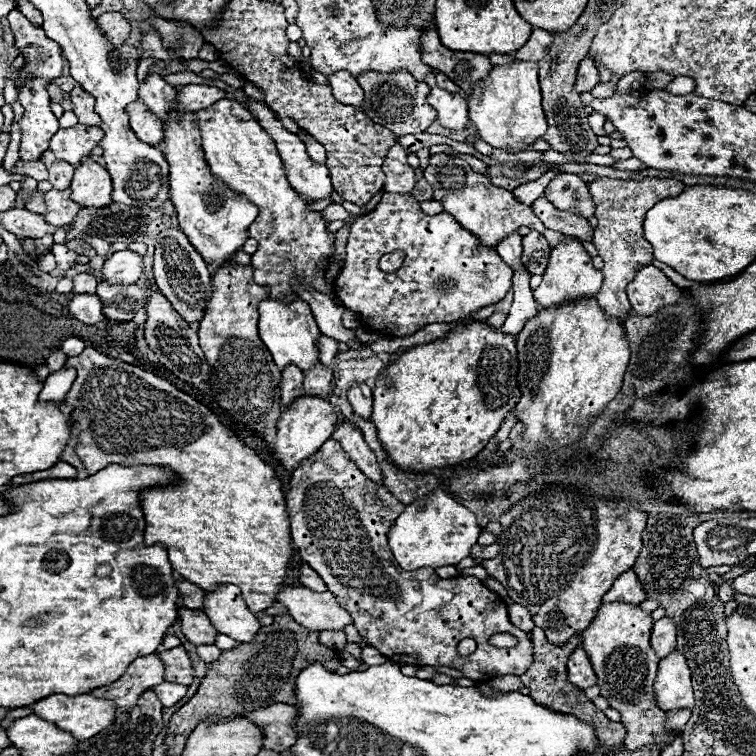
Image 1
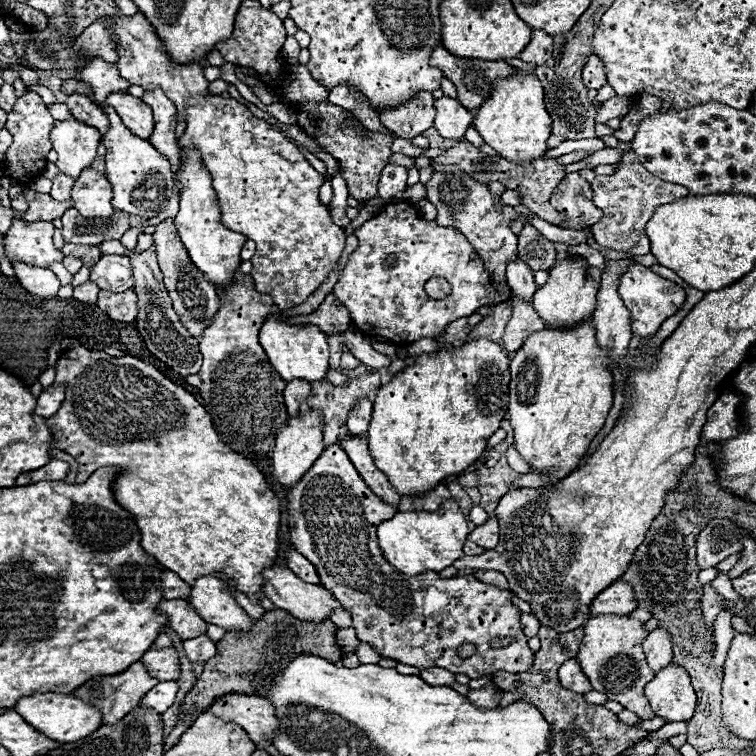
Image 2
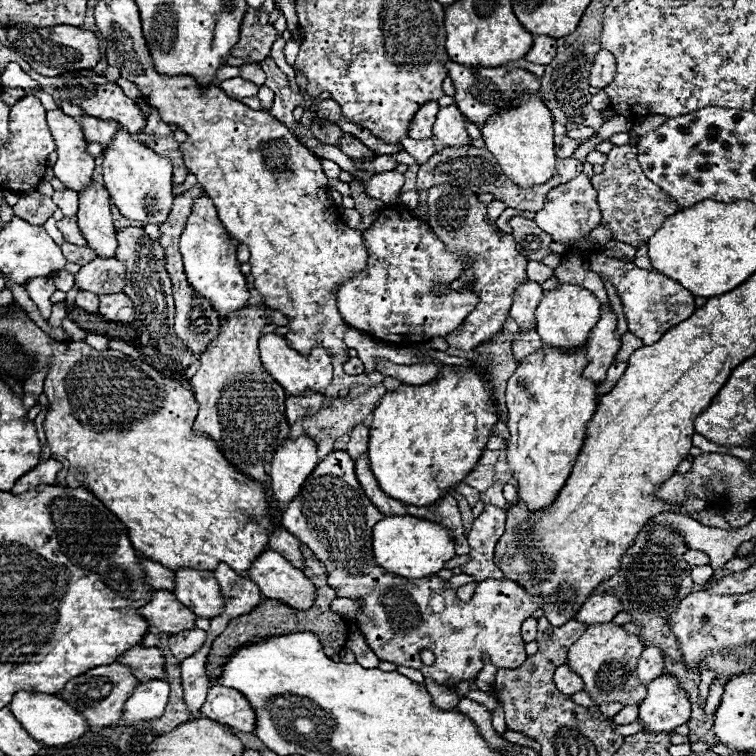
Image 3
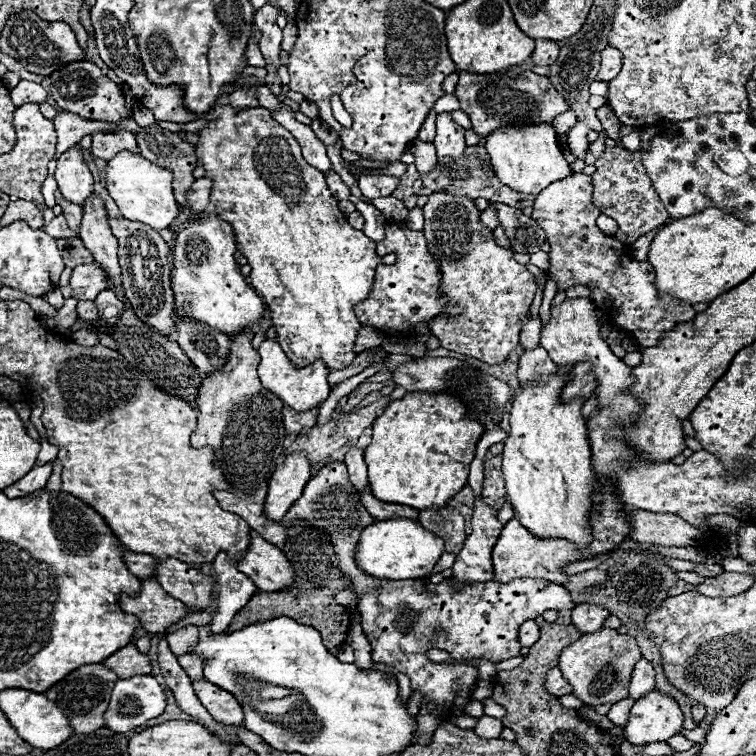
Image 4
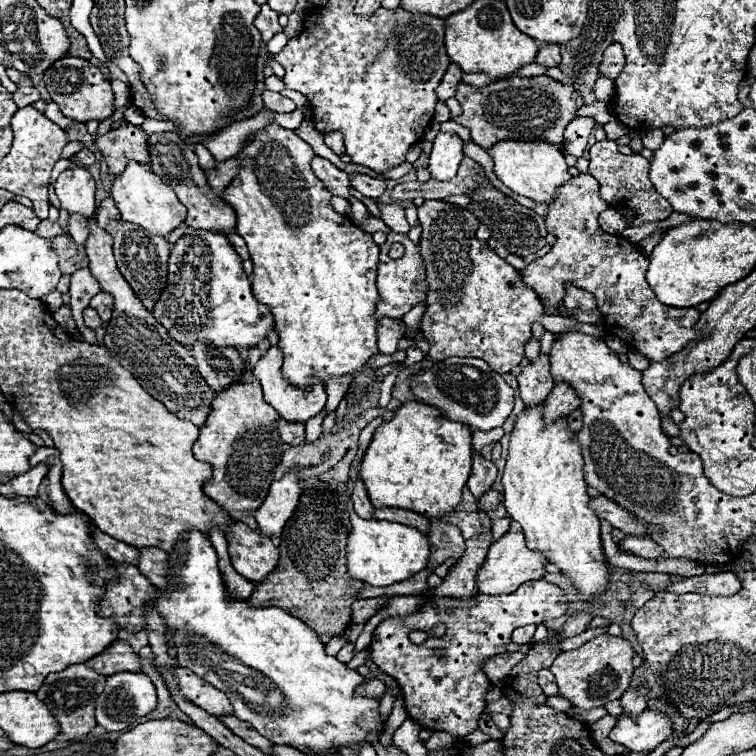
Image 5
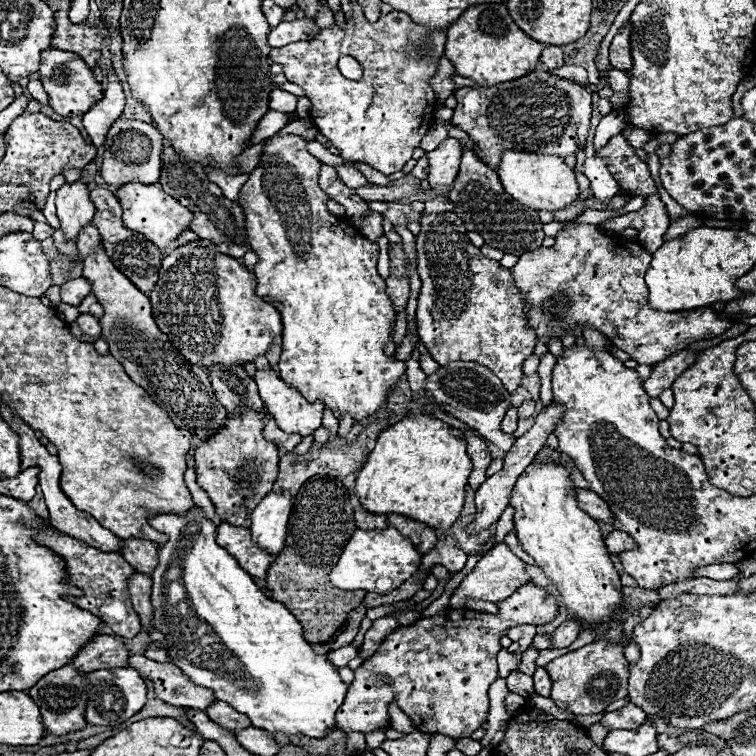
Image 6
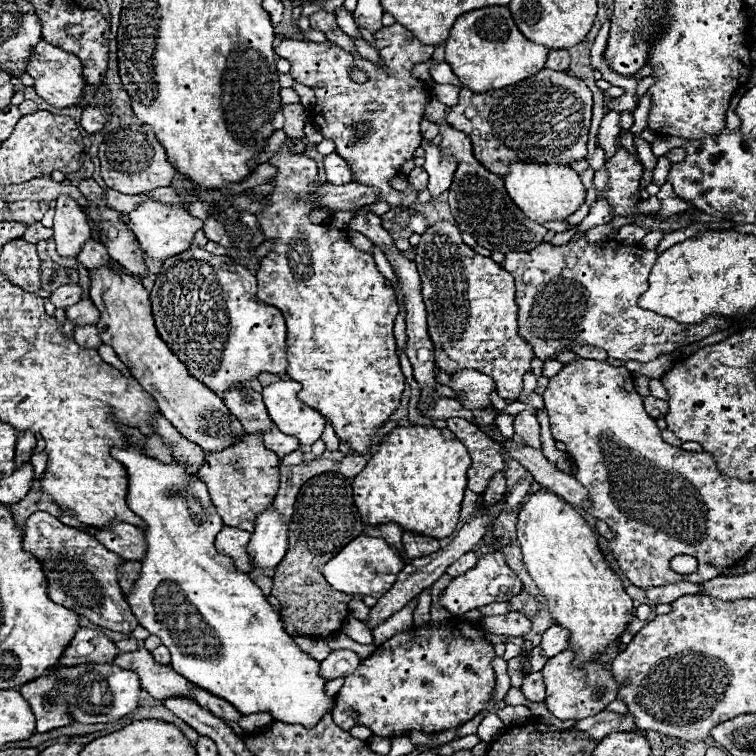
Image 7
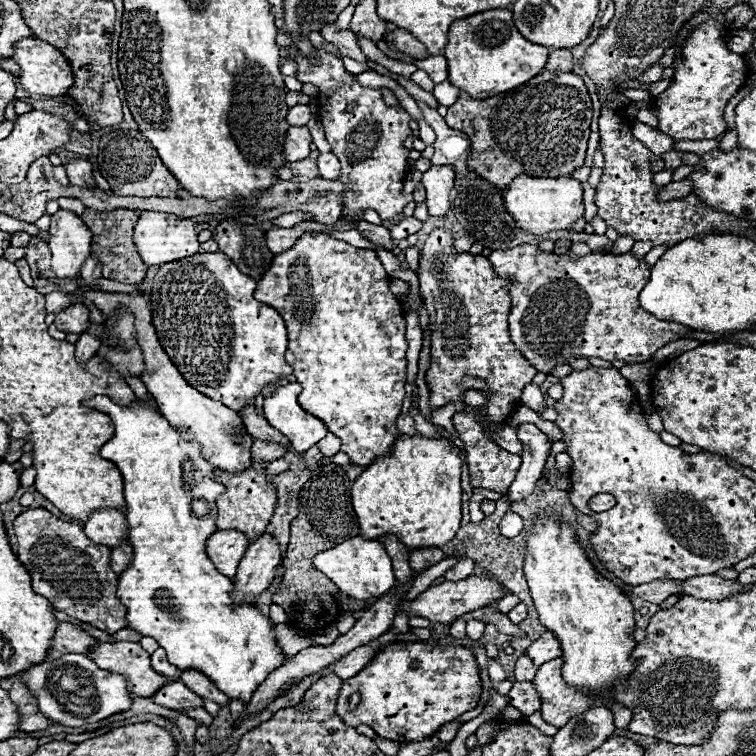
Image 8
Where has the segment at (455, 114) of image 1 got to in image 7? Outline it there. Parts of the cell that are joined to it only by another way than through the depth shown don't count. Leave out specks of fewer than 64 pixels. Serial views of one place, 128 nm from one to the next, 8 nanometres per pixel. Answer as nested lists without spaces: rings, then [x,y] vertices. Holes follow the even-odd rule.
[[[422,140],[422,148],[426,150],[424,170],[430,174],[428,190],[434,198],[438,198],[444,190],[450,188],[458,162],[454,156],[444,156],[438,146],[432,146],[426,140]]]

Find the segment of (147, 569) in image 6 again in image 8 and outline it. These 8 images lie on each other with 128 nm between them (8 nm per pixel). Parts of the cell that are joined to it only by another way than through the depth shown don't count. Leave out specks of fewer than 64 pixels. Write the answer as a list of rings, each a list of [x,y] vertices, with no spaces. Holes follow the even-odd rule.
[[[96,510],[84,524],[86,536],[104,546],[120,546],[130,544],[130,534],[126,526],[126,518],[120,510]]]

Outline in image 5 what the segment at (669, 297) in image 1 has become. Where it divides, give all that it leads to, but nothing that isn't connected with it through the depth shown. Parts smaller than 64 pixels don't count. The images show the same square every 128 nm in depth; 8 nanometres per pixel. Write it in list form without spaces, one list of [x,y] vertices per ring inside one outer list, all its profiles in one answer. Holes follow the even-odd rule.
[[[578,174],[570,178],[566,186],[558,188],[558,198],[548,202],[544,216],[547,231],[556,237],[556,242],[546,256],[526,266],[522,280],[544,298],[550,310],[556,310],[562,302],[566,282],[592,292],[612,334],[640,346],[640,354],[648,360],[664,360],[698,338],[692,326],[698,322],[700,312],[696,308],[674,308],[658,302],[646,282],[648,258],[642,256],[632,242],[606,234],[598,226],[598,214],[608,208],[598,196],[598,190],[600,184],[590,174]]]

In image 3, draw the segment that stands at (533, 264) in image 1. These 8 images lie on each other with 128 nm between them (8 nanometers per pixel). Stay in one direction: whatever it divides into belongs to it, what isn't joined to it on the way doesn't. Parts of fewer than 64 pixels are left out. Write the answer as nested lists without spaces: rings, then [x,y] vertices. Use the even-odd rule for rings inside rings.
[[[516,216],[512,218],[512,228],[514,228],[512,236],[516,240],[516,248],[526,260],[542,260],[544,256],[552,254],[550,234],[540,230],[534,220]]]

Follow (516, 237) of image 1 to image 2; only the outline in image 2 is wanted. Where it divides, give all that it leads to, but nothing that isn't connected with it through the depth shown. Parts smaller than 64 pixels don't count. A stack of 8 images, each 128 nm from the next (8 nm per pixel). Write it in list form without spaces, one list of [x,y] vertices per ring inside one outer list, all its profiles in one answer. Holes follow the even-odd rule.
[[[518,254],[508,262],[506,266],[506,280],[512,288],[514,296],[520,296],[524,300],[532,300],[536,286],[534,286],[534,274],[532,270],[526,266],[526,262],[522,262],[518,258]]]

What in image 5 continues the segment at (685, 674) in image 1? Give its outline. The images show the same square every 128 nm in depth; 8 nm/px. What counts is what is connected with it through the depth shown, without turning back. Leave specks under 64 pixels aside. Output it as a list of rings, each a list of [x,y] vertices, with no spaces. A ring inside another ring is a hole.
[[[644,710],[636,716],[618,718],[610,740],[626,746],[630,752],[652,752],[672,732],[672,722],[664,712]]]

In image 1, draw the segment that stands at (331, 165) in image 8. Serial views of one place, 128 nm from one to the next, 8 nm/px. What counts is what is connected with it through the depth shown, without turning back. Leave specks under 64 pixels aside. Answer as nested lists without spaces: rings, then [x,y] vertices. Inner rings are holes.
[[[396,142],[384,160],[384,174],[386,174],[386,184],[384,192],[396,192],[396,194],[408,194],[416,186],[416,176],[410,164],[406,162],[408,152],[403,149],[400,142]]]

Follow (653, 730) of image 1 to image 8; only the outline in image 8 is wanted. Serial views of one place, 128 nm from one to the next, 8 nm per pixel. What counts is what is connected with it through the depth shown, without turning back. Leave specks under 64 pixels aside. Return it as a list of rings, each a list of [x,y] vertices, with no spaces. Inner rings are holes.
[[[562,658],[548,660],[540,666],[534,678],[534,686],[542,698],[542,718],[548,724],[564,726],[576,714],[600,706],[604,700],[598,694],[586,694],[584,690],[574,690],[562,682]]]

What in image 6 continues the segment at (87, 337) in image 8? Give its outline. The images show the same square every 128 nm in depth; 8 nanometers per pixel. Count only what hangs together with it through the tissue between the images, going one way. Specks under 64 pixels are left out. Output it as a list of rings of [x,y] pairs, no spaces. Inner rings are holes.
[[[80,314],[76,322],[78,322],[78,326],[82,328],[84,334],[94,336],[94,338],[100,336],[100,322],[98,322],[98,318],[94,318],[94,316],[90,316],[90,314]]]

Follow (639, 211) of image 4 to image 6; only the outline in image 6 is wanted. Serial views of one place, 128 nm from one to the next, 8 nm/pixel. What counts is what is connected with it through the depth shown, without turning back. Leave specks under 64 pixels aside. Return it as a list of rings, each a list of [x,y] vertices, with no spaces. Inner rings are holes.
[[[622,134],[610,138],[610,142],[596,150],[594,156],[608,162],[608,170],[618,180],[620,190],[630,192],[632,196],[642,196],[644,200],[648,200],[652,194],[658,194],[648,164],[634,154],[634,148],[624,140]]]

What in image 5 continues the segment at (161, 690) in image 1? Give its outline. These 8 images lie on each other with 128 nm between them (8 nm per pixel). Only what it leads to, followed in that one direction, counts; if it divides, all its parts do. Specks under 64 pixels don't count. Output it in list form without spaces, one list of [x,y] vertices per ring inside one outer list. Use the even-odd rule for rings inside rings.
[[[118,672],[114,676],[108,676],[104,692],[98,696],[96,702],[96,720],[100,726],[104,726],[108,732],[120,732],[134,724],[138,718],[150,714],[158,706],[156,688],[152,680],[142,672]]]

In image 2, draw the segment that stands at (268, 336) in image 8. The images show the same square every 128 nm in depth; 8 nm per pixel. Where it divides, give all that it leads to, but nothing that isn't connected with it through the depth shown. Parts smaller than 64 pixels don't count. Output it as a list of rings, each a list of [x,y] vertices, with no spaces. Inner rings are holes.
[[[194,148],[182,150],[178,186],[180,186],[180,212],[174,216],[174,226],[192,262],[198,266],[198,270],[204,272],[204,276],[212,284],[218,284],[218,292],[220,292],[222,286],[234,280],[234,272],[240,266],[240,250],[248,238],[238,232],[228,230],[222,224],[222,214],[220,214],[216,192],[210,182],[210,172],[202,166],[202,158],[198,158],[198,150]]]

